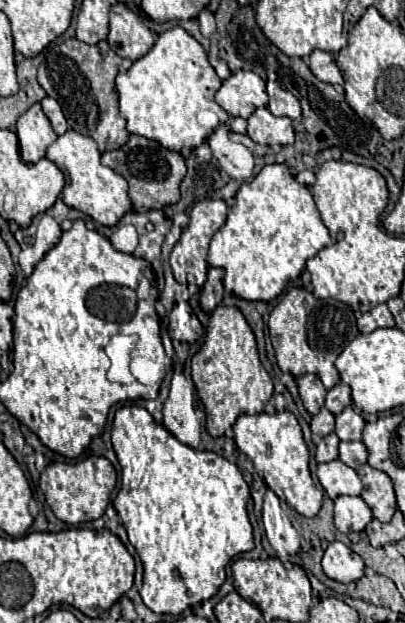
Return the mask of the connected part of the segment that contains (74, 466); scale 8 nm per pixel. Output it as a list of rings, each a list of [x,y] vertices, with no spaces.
[[[88,457],[80,463],[52,463],[40,475],[40,489],[54,515],[70,525],[100,519],[116,485],[116,471],[106,457]]]

